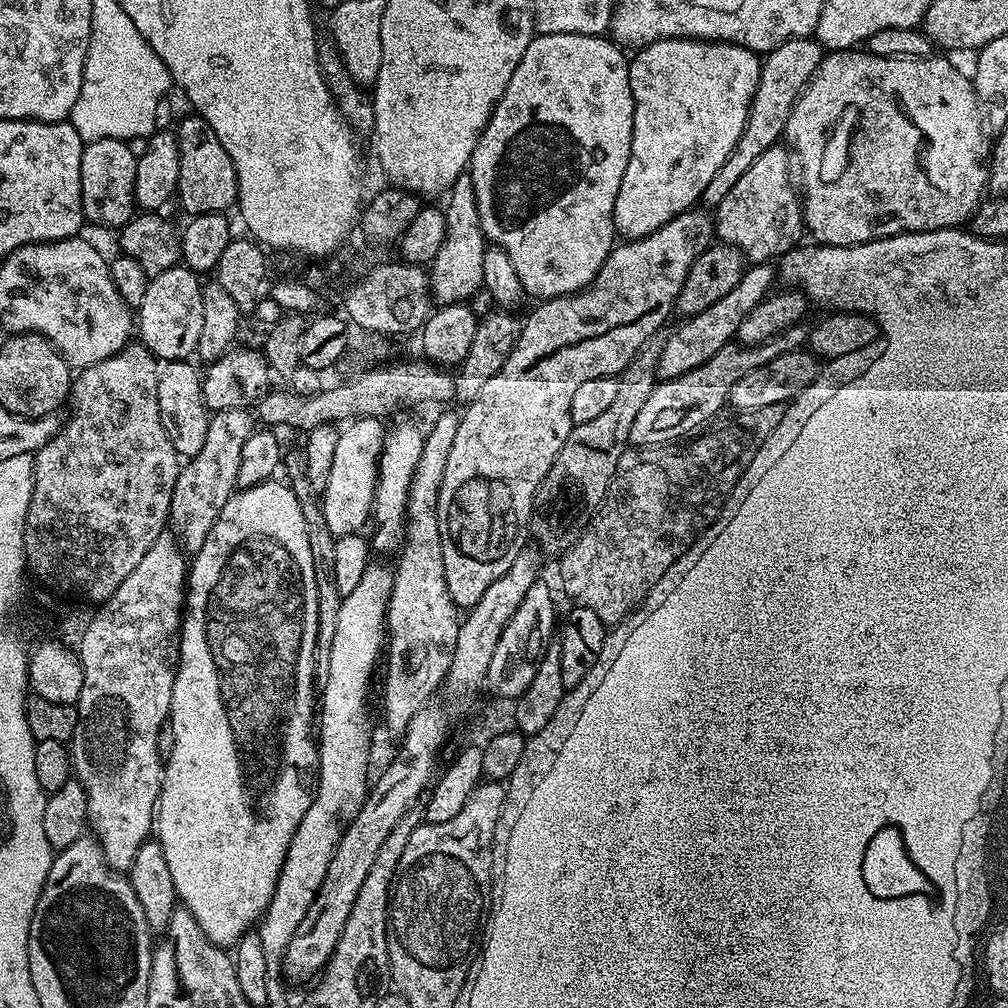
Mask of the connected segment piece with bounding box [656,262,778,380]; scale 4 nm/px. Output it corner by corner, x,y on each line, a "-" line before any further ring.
756,262
745,267
740,273
738,286
734,286
726,298
718,298
718,302
714,302
714,306
707,310
702,310
702,314
687,317
683,321
684,325
672,337
669,335
665,339
656,367
657,377
660,380
678,378
702,366
702,362
706,362
706,358
711,358
713,354
718,354
722,346
733,343
738,326
742,326
742,318
746,318
746,314
750,314
750,310
754,310
754,306
761,304
765,296
769,295
773,287
772,279
775,281
777,276
777,269
768,262

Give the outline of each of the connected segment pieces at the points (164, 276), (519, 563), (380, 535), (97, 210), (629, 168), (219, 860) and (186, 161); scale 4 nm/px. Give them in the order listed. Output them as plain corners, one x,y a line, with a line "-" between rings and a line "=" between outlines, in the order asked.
183,266
162,270
162,274
149,279
146,295
142,297
138,309
138,336
142,343
150,349
157,361
187,360
195,353
198,346
198,334
202,334
203,293
201,277
=
524,547
518,558
514,558
510,570
506,570
506,574
498,578
498,582
490,582
490,586
486,586
486,594
482,594
482,598
478,598
476,605
467,609
466,615
461,619
458,642
454,646
454,658
442,685
443,691
448,691
448,696
454,703
464,704
467,700
474,699
480,688
482,690
485,687
490,658
497,649
498,638
502,636
511,616
522,605
530,586
534,586
541,579
540,559
542,553
539,547
=
404,420
387,429
384,437
384,449
380,455
380,466
376,474
376,497
372,503
371,519
376,520
376,533
370,536
370,544
373,549
380,552
388,552
399,549
404,534
404,511
408,501
410,482
414,478
414,468
418,466
418,460
422,454
424,445
424,432
416,424
=
98,138
87,141
82,154
82,210
84,219
89,225
97,224
100,228
123,228
127,220
132,219
137,211
136,199
134,198
134,174
136,173
136,157
130,154
127,143
114,138
=
655,40
652,44
643,45
636,57
631,57
628,73
630,74
630,90
634,94
634,130
632,131
632,145
630,146
630,162
626,162
626,174
622,174
622,186
618,186
618,198
614,202
614,226
617,237
624,240
637,240
643,236
654,234
666,222
670,222
678,214
689,211
695,200
699,201
704,195
710,178
718,174
722,162
730,158
730,150
738,142
742,130
746,126
748,111
752,105
752,99
756,93
756,87
760,81
761,57
749,48
743,48
737,44
726,44
723,40
=
279,479
264,480
260,484
255,484
253,488
245,488
232,493
226,506
222,506
222,514
218,514
218,522
210,530
206,542
202,542
202,550
198,550
191,557
190,571
186,576
186,607
182,613
182,627
180,630
180,658
176,665
176,681
172,691
172,711
170,721
174,728
174,752
170,754
164,764
164,779
160,785
160,799
158,801
158,811
154,816
154,828
158,833
158,839
162,850
166,854
166,862
170,865
170,878
174,878
176,895
179,903
187,908
188,913
202,926
205,934
211,938
213,944
221,946
235,945
236,941
249,931
264,915
268,909
268,904
272,901
272,895
278,882
278,874
282,870
282,862
286,858
286,850
294,838
294,830
298,830
298,822
302,822
302,814
306,812
312,804
314,795
314,777
318,772
318,744
314,739
314,709
318,704
318,688
316,678
316,667
314,666
314,646
316,645
316,635
318,634
318,594
314,586
314,562
310,558
310,538
306,538
306,522
302,518
302,506
298,498
292,493
291,487
287,483
279,484
=
189,114
180,125
175,125
174,131
180,155
175,199
180,200
189,217
215,212
227,213
237,203
238,178
234,162
230,162
230,154
226,154
222,142
218,142
218,134
210,130
210,122
195,114

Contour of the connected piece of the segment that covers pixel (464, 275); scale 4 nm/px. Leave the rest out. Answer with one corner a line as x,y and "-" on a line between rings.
471,175
459,176
447,193
448,205
443,205
446,222
446,238
442,238
442,246
438,246
438,254
432,260
428,273
428,287
437,305
454,304
467,301
476,292
481,291
482,258
486,241
480,229
478,206
474,198
474,182

